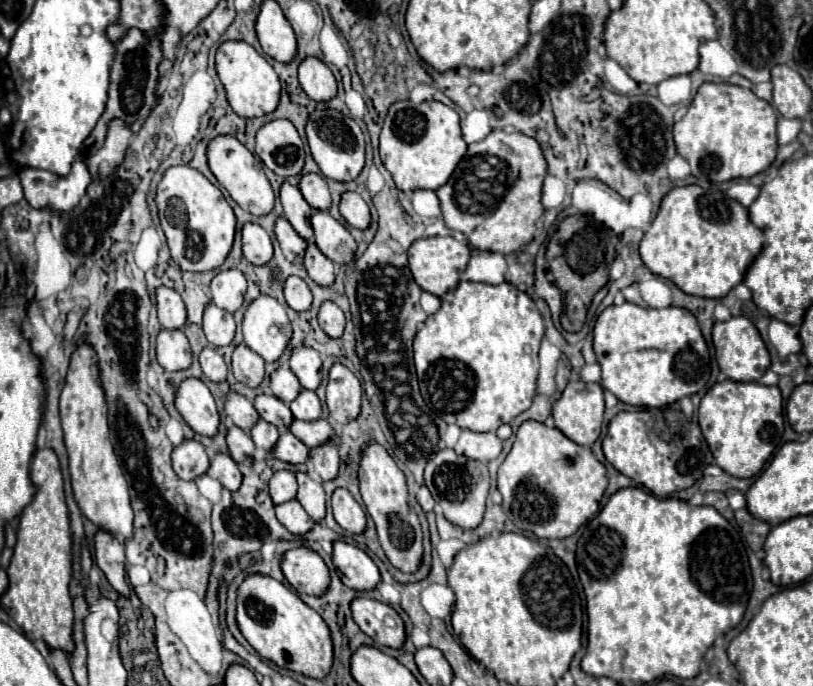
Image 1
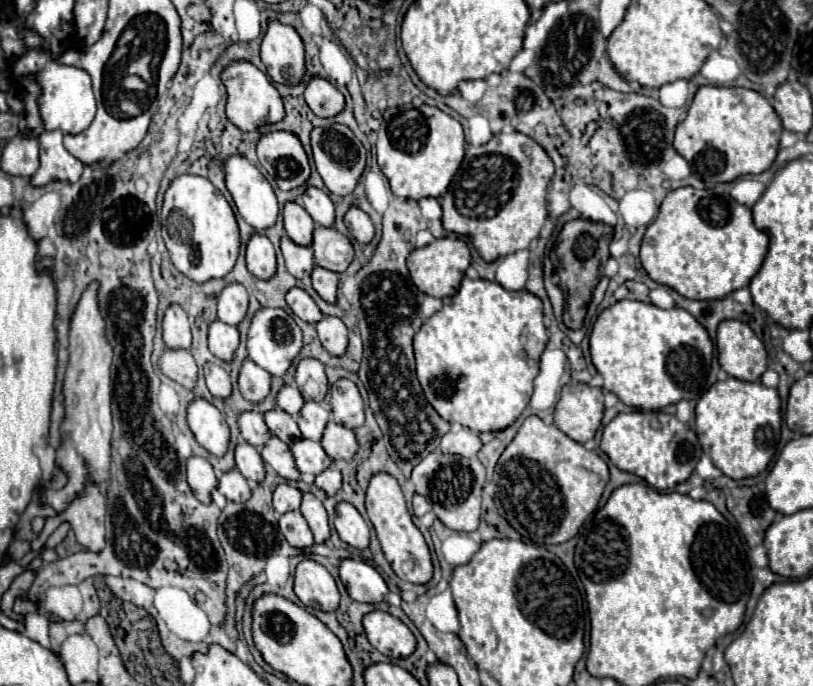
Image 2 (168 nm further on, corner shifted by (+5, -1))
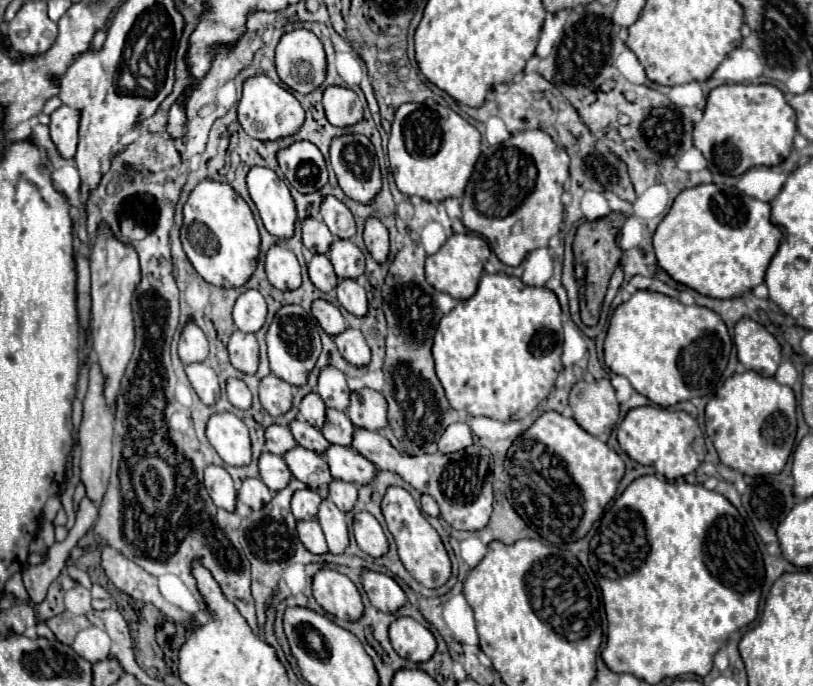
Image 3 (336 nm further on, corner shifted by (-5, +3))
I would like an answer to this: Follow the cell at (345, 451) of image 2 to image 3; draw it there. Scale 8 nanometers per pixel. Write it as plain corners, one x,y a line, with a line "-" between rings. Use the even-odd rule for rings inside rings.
356,430
352,448
358,450
364,458
374,462
380,470
388,470
398,474
404,482
416,488
422,494
430,494
438,506
440,516
454,528
454,530
482,530
492,514
492,454
484,446
470,446
452,454
422,454
410,456
398,452
388,438
380,432
370,430

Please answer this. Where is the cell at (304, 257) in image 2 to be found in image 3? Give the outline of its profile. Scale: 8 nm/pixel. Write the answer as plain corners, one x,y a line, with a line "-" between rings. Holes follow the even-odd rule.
316,254
312,258
312,262
308,264
308,274
310,274
310,280
312,284
318,288
318,290
324,290
324,292
330,292
338,286
338,278
332,270
332,264
328,262
328,258
324,254

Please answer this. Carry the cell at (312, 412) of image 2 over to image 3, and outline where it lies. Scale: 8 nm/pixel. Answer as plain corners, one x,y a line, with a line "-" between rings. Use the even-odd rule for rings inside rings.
328,408
326,414
326,424
322,428
324,438
330,444
340,444
340,446
350,446
352,444
352,434
356,432
356,426
350,422
350,418
344,412

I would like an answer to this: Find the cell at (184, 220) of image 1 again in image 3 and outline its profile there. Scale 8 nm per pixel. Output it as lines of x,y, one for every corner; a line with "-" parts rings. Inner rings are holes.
204,180
190,192
184,204
182,244
196,272
222,288
242,288
254,274
260,256
260,234
248,202
232,186
214,180

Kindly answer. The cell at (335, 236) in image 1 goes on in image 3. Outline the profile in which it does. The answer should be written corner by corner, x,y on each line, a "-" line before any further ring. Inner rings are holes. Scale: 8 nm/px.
334,238
328,258
330,258
330,262
336,270
336,276
340,280
346,280
346,278
356,280
364,274
364,254
352,240

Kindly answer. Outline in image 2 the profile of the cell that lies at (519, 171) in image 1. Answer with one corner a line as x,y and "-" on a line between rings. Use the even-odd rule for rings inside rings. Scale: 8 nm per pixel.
520,132
496,134
490,138
490,142
482,146
468,146
460,170
452,178
448,192
440,198
440,206
444,212
442,214
444,230
454,232
458,236
466,236
486,262
492,262
506,254
514,254
518,250
526,250
528,244
534,238
538,238
540,228
548,218
546,196
552,176
554,176
552,160
542,150
542,146
538,146
526,134

